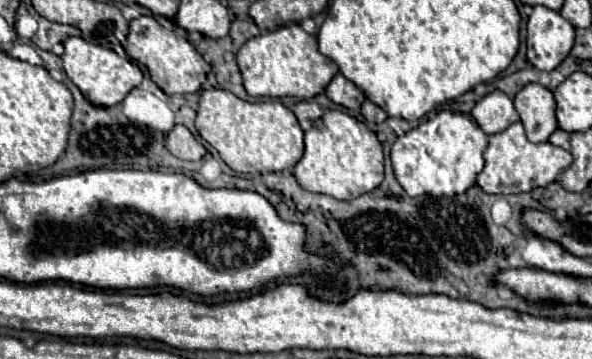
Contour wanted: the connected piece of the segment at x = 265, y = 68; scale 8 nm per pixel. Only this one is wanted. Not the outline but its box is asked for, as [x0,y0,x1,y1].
[237,24,339,100]

